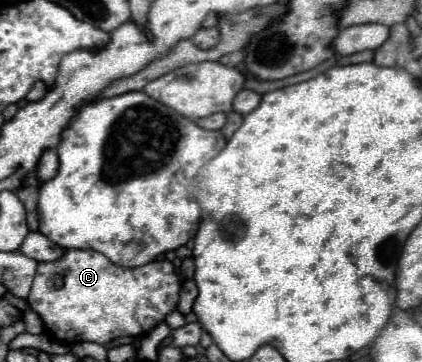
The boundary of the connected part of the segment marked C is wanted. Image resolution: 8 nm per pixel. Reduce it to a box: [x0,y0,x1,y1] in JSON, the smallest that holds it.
[27,250,181,344]

